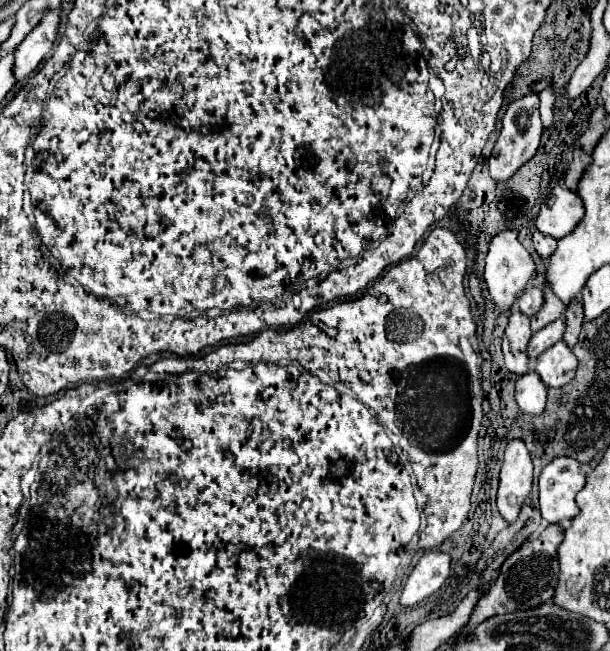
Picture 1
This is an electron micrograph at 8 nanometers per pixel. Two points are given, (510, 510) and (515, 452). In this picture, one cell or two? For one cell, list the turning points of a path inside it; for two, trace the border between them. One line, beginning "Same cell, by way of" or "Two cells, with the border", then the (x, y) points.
Same cell, by way of (503, 505)

